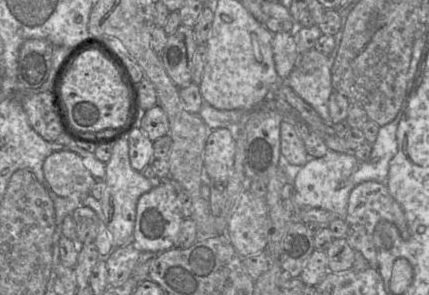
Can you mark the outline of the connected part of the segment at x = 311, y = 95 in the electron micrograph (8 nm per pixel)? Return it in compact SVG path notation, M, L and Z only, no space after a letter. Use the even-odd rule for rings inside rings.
M335 47L335 50L328 56L327 62L320 68L309 73L294 68L283 82L311 105L324 121L330 121L328 100L333 92L331 67L336 50Z

